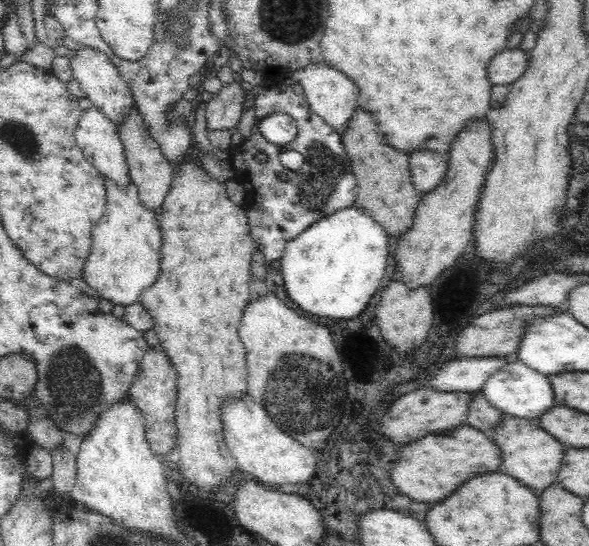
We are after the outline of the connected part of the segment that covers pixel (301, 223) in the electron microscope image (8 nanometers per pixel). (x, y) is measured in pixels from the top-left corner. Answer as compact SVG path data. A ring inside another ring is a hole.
M290 82L271 86L269 89L265 87L264 93L256 96L254 115L255 124L252 126L251 137L235 146L234 161L239 166L236 180L245 185L247 193L244 207L248 217L249 234L265 257L264 265L269 265L284 254L287 242L295 239L317 219L356 205L358 183L352 173L342 135L310 108L304 94L295 93ZM281 112L295 119L297 135L285 145L273 145L261 135L258 123L264 117ZM287 149L293 149L303 155L301 169L291 172L281 165L279 153ZM257 153L265 153L267 161L255 161ZM279 173L283 173L287 179L277 179Z

